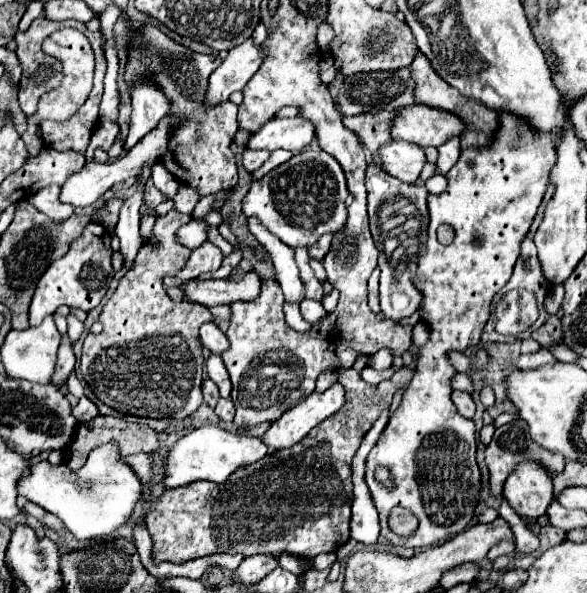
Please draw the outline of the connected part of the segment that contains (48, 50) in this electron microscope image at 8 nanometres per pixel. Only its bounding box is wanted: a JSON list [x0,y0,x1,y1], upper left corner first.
[23,28,95,154]

